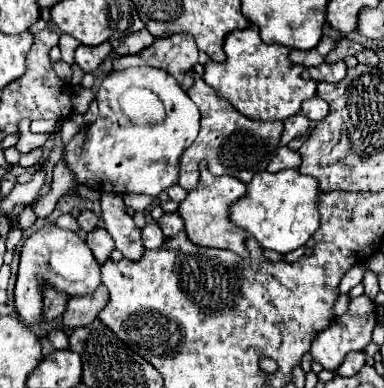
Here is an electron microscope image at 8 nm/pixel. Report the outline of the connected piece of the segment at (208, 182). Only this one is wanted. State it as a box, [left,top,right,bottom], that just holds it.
[179,162,249,256]

